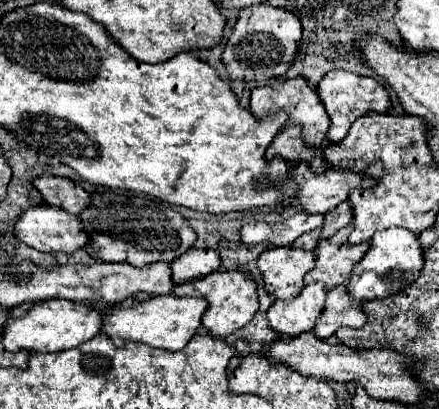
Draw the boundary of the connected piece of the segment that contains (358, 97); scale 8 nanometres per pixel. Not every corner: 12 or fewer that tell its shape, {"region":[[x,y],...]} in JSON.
{"region":[[330,71],[316,91],[338,143],[356,117],[390,109],[372,77]]}

